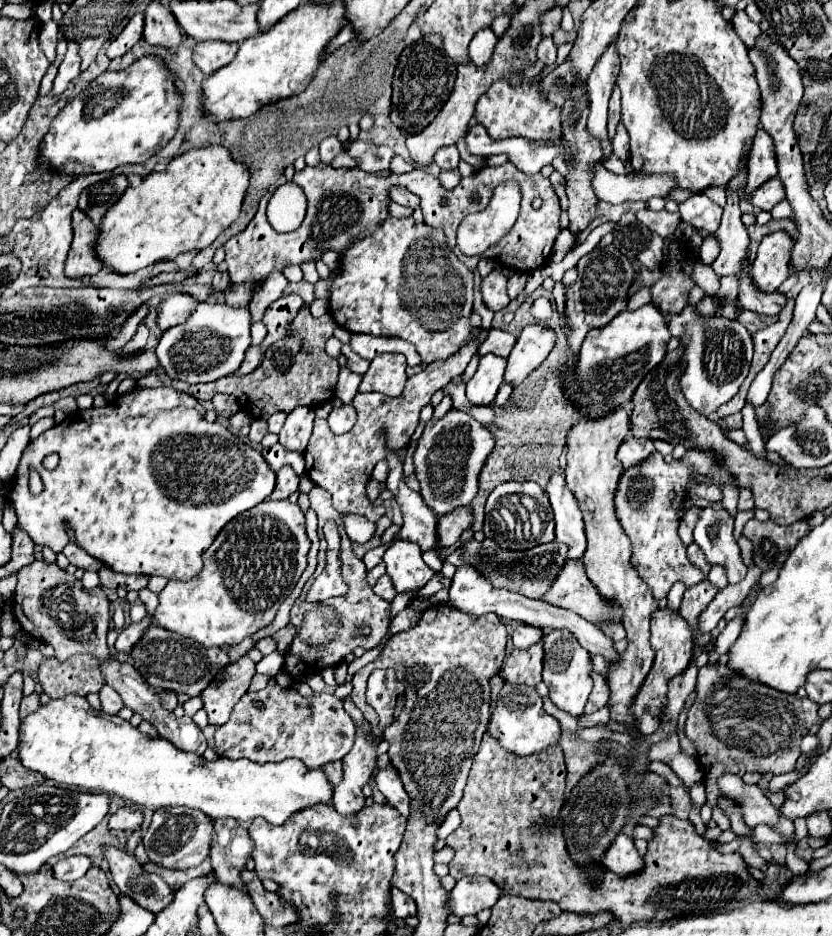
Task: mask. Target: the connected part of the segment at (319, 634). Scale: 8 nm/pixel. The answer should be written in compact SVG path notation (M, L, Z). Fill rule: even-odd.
M313 486L309 492L309 502L311 508L317 512L319 518L319 540L321 540L321 550L319 550L319 564L317 564L315 574L309 578L304 585L301 596L297 598L297 602L291 608L291 624L295 624L295 638L289 646L289 650L285 652L285 664L283 664L283 672L295 678L307 678L313 674L323 672L329 666L337 666L343 662L343 658L347 654L351 654L357 646L369 650L375 644L379 644L379 640L385 636L387 626L389 626L389 604L379 598L373 588L367 584L367 568L365 564L353 554L351 550L351 540L343 530L343 522L337 514L337 510L333 510L331 506L331 498L325 494L325 490L321 490L319 486ZM327 520L335 520L339 524L339 534L341 534L341 550L339 550L339 558L341 558L341 576L345 584L349 586L345 596L339 596L339 608L349 608L349 614L339 614L337 608L325 604L325 602L317 602L317 604L309 604L305 602L305 596L314 580L325 570L325 562L327 562L327 540L325 540L323 532L323 524ZM369 626L373 636L363 636L361 630Z

